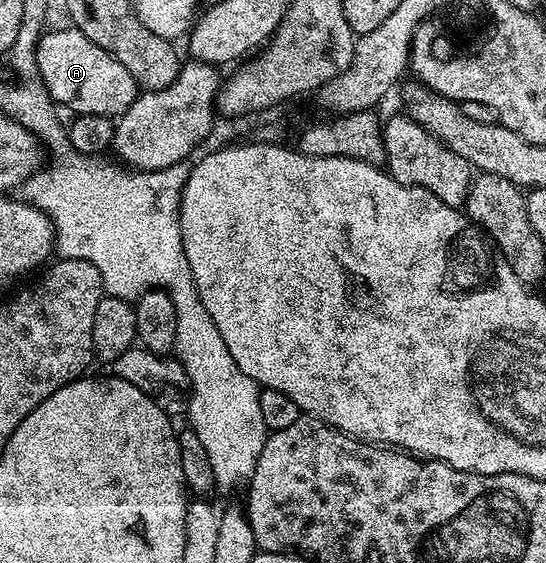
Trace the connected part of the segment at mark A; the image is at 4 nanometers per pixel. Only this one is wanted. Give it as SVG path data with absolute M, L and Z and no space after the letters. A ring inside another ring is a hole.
M49 29L36 41L36 74L57 107L69 106L73 115L89 114L117 119L138 97L134 76L106 48L98 48L82 31Z

